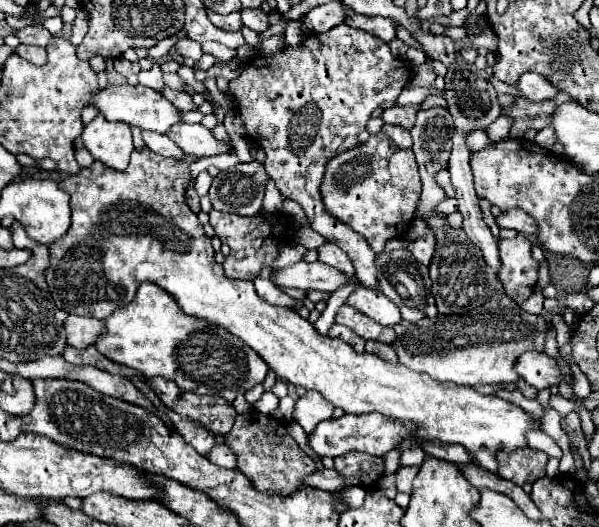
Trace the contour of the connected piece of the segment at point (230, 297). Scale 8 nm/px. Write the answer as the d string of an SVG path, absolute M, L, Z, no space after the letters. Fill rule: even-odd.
M134 149L131 153L131 163L125 171L115 171L99 161L93 161L93 165L81 169L77 175L59 181L59 187L65 187L65 191L71 195L73 223L61 239L49 245L51 265L45 271L45 279L55 305L65 313L107 319L115 309L127 305L135 297L135 291L143 281L155 283L165 289L187 315L205 319L241 337L283 381L319 391L327 401L331 401L335 407L341 407L345 413L363 415L377 411L389 419L399 419L403 423L411 421L415 425L415 429L411 431L413 437L459 443L469 451L475 463L483 465L489 471L497 469L497 451L513 453L517 449L525 449L529 447L527 433L541 431L541 419L533 417L531 413L525 413L519 405L511 401L505 401L495 395L481 395L473 387L439 383L427 373L417 373L401 363L385 361L373 353L355 353L351 345L339 339L331 339L327 335L319 335L317 329L313 329L313 325L297 311L289 307L269 305L267 301L263 301L255 293L251 281L225 277L223 267L215 263L211 239L205 235L197 215L185 203L187 179L187 165L159 157L149 149Z

